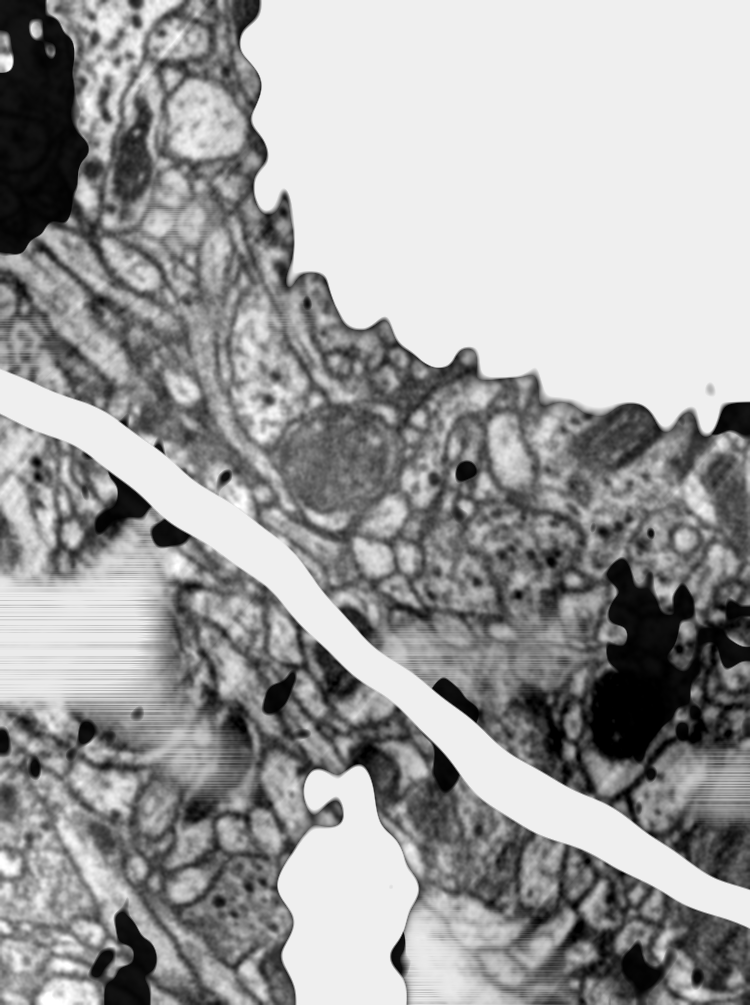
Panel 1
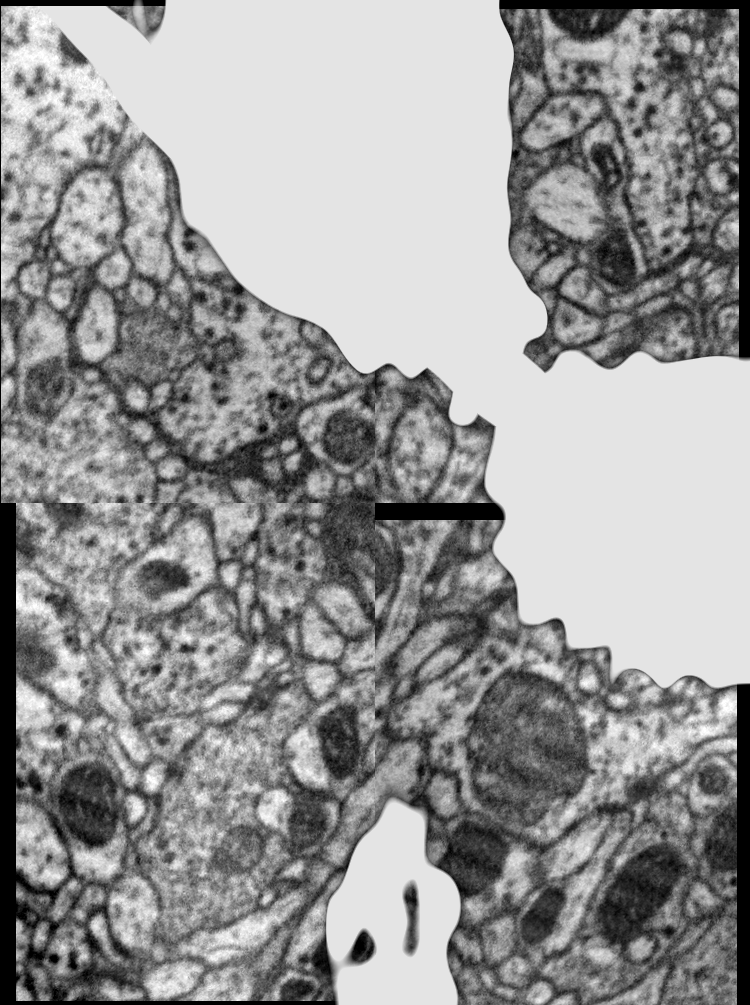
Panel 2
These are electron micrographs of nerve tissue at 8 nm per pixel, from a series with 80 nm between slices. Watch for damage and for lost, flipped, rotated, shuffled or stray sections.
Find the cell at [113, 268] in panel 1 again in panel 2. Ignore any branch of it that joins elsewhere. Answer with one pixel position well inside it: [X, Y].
[572, 326]

